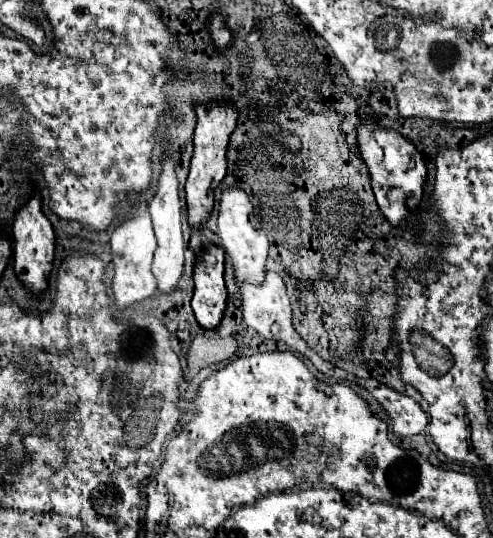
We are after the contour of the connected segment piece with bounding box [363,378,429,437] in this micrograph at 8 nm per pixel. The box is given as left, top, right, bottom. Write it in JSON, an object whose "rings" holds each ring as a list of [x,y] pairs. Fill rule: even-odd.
{"rings":[[[373,378],[364,380],[363,385],[391,417],[395,435],[401,435],[401,437],[419,435],[427,427],[427,423],[429,423],[427,415],[411,397],[393,391],[391,387],[387,387]]]}

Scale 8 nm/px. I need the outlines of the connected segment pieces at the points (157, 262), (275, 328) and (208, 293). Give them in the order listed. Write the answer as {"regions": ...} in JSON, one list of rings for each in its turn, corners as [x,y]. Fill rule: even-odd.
{"regions":[[[[171,159],[163,161],[163,173],[157,183],[157,193],[153,201],[149,203],[149,213],[153,219],[153,229],[157,237],[157,251],[153,257],[153,275],[157,279],[157,291],[159,293],[173,293],[177,289],[179,277],[183,275],[183,235],[181,235],[181,203],[177,195],[177,177],[175,177],[175,165]]],[[[267,273],[267,279],[261,287],[253,287],[253,285],[243,285],[241,287],[241,295],[243,295],[243,321],[253,327],[259,335],[263,335],[265,339],[275,339],[275,341],[283,341],[287,347],[291,347],[291,351],[297,351],[301,353],[303,357],[307,357],[313,367],[317,371],[321,371],[323,375],[329,375],[333,377],[333,371],[337,371],[339,378],[343,375],[343,370],[333,367],[331,363],[323,361],[313,349],[307,347],[307,343],[299,337],[299,333],[293,329],[293,323],[291,323],[291,305],[289,305],[289,297],[287,297],[287,291],[285,291],[285,285],[283,285],[283,279],[277,275],[277,273]]],[[[207,247],[195,263],[195,295],[191,301],[197,323],[203,329],[215,329],[227,307],[227,289],[223,281],[223,249]]]]}

